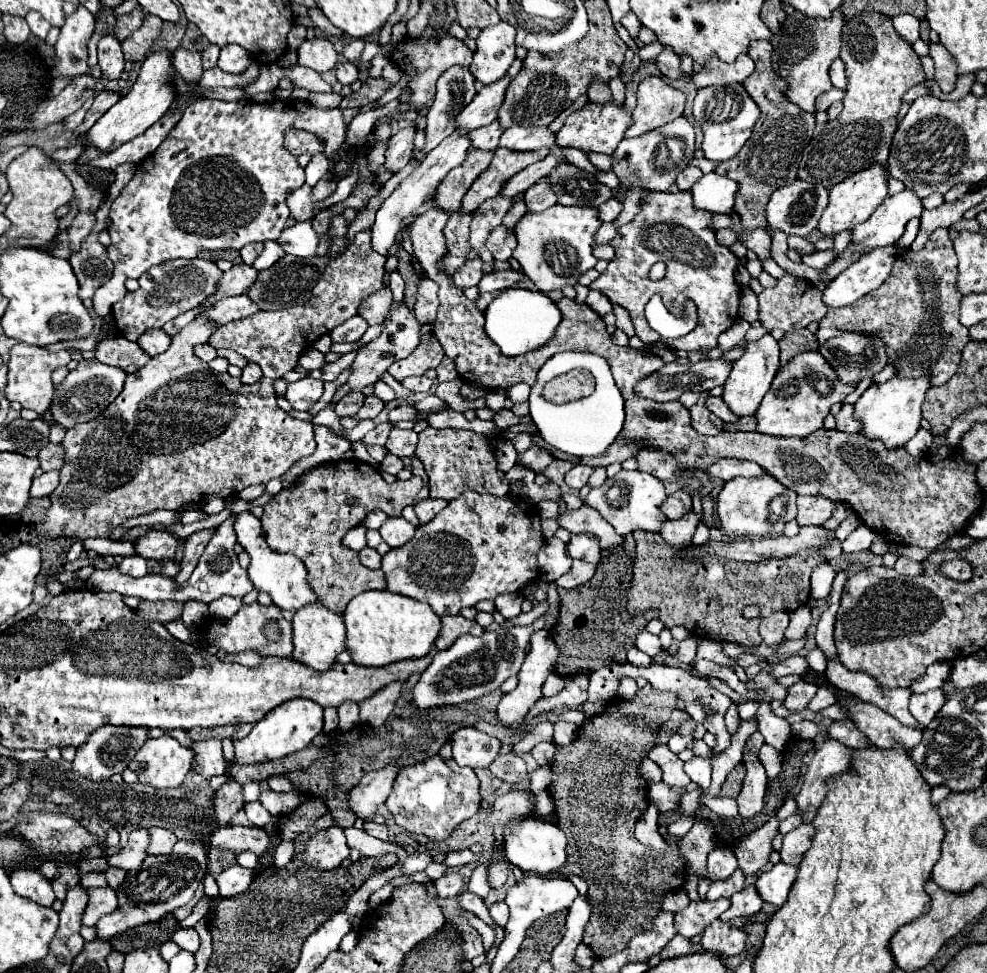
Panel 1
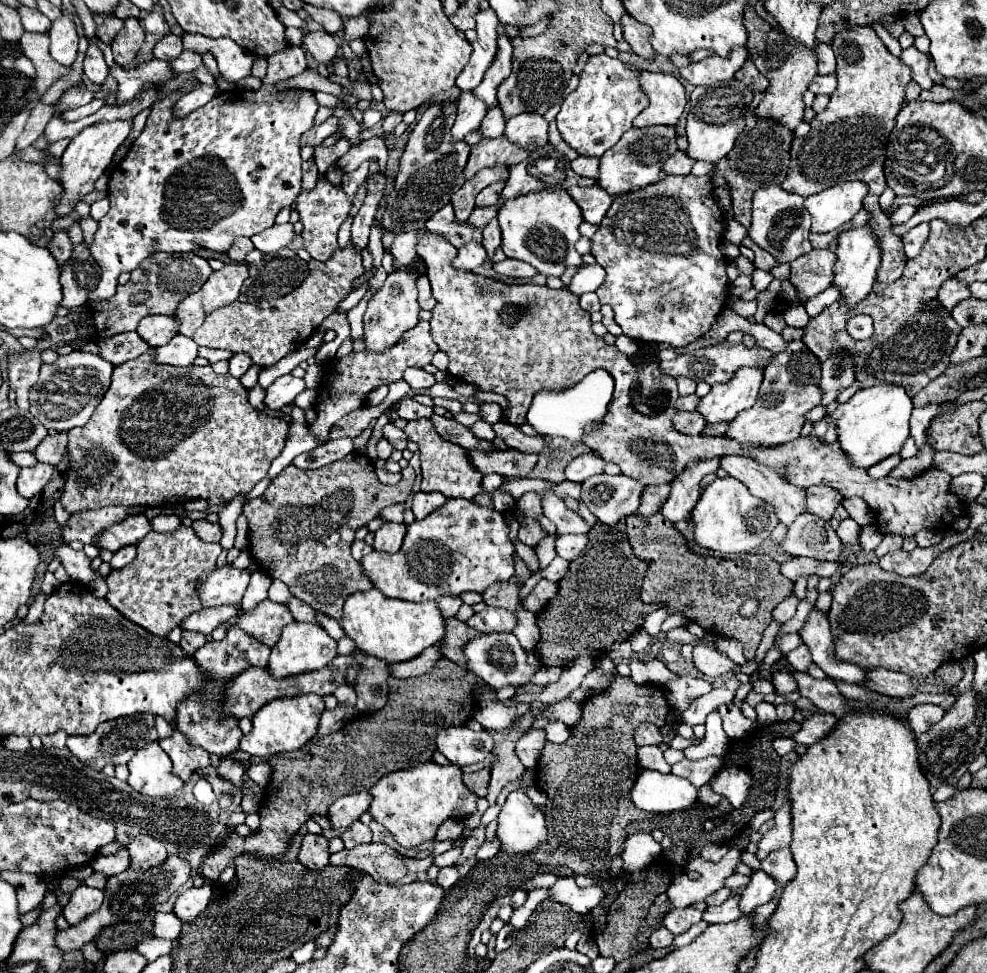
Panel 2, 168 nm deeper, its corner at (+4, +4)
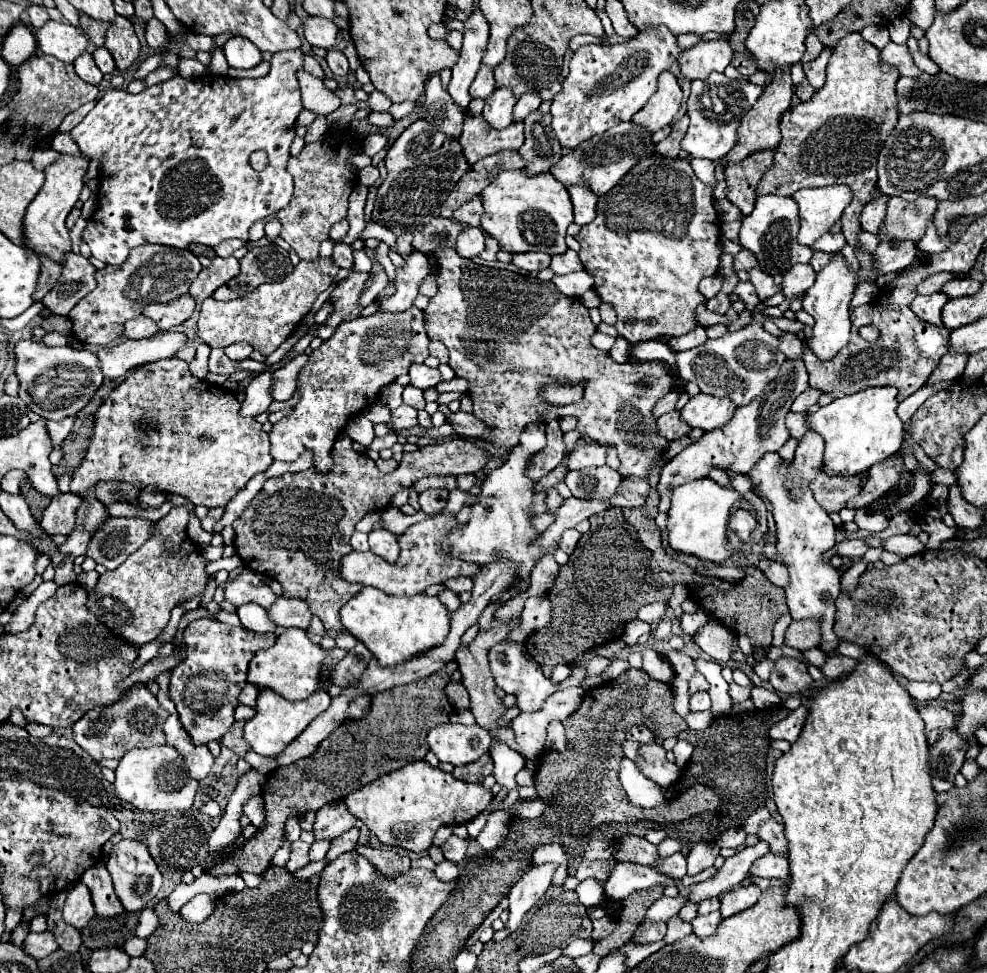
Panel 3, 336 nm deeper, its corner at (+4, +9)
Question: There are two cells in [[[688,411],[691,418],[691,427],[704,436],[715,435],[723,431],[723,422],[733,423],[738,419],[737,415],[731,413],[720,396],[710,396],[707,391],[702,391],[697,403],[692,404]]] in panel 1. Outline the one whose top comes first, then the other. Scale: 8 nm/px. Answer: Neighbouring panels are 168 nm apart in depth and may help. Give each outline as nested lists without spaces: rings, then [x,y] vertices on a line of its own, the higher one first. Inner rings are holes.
[[[702,391],[702,395],[696,404],[692,404],[688,408],[691,418],[691,427],[698,431],[700,435],[712,436],[723,431],[723,420],[717,418],[716,415],[710,413],[705,405],[707,397],[710,394],[707,391]]]
[[[720,396],[707,397],[705,405],[707,407],[707,410],[709,410],[710,413],[716,415],[717,418],[723,420],[724,423],[733,423],[738,419],[737,415],[731,413],[729,407],[727,407],[726,403],[723,402],[723,399],[721,399]]]

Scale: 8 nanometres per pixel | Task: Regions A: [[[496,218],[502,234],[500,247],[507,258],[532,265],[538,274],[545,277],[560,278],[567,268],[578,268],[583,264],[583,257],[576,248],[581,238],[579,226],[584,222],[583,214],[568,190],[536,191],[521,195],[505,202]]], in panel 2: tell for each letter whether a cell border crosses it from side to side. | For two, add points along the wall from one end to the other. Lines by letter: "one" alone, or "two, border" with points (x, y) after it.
A: one

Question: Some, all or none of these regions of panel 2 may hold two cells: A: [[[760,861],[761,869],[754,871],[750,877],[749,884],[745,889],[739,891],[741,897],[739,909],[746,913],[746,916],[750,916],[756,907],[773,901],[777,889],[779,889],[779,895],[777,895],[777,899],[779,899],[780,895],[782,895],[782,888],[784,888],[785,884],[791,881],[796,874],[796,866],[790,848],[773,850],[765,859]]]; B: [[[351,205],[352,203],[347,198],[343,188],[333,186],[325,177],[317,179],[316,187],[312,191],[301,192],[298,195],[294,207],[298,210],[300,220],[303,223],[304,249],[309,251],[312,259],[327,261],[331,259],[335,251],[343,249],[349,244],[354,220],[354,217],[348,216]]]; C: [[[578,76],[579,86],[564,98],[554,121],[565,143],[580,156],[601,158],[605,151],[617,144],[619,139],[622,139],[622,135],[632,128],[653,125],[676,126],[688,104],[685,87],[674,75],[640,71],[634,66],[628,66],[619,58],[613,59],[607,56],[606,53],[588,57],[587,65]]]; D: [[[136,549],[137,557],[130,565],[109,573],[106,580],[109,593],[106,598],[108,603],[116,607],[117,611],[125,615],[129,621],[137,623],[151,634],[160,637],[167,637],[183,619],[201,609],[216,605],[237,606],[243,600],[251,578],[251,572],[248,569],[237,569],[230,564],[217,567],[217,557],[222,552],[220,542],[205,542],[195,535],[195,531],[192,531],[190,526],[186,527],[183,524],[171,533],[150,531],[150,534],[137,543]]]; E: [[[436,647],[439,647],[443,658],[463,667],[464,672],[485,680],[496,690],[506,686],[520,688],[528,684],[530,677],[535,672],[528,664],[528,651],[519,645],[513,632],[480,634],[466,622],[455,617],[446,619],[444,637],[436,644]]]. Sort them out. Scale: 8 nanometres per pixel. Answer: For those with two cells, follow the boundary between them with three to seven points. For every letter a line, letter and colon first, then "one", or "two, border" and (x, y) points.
A: two, border (760, 870), (764, 870), (779, 885), (779, 889)
B: two, border (347, 215), (336, 233), (340, 248)
C: two, border (640, 71), (637, 77), (638, 85), (647, 103), (634, 117), (632, 127)
D: two, border (215, 566), (210, 570), (204, 571), (195, 583), (195, 594), (204, 607)
E: two, border (480, 635), (475, 635), (462, 648), (465, 661), (463, 666)

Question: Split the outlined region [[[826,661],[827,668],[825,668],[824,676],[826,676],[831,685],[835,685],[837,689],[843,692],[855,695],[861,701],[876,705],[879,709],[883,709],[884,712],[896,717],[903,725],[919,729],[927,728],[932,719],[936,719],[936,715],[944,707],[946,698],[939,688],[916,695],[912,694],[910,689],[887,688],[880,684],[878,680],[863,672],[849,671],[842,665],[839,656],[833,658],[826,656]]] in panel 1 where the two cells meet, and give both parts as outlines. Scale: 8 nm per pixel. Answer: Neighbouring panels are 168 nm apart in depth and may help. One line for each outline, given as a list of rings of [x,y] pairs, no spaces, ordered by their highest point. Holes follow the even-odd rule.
[[[826,656],[826,678],[837,689],[855,695],[861,701],[876,705],[884,712],[896,717],[900,723],[909,727],[922,728],[909,711],[912,692],[905,688],[887,688],[878,680],[863,672],[849,671],[842,665],[839,656]]]
[[[932,689],[923,694],[912,694],[910,698],[909,711],[915,720],[927,728],[932,719],[936,719],[941,708],[944,707],[945,696],[938,689]]]

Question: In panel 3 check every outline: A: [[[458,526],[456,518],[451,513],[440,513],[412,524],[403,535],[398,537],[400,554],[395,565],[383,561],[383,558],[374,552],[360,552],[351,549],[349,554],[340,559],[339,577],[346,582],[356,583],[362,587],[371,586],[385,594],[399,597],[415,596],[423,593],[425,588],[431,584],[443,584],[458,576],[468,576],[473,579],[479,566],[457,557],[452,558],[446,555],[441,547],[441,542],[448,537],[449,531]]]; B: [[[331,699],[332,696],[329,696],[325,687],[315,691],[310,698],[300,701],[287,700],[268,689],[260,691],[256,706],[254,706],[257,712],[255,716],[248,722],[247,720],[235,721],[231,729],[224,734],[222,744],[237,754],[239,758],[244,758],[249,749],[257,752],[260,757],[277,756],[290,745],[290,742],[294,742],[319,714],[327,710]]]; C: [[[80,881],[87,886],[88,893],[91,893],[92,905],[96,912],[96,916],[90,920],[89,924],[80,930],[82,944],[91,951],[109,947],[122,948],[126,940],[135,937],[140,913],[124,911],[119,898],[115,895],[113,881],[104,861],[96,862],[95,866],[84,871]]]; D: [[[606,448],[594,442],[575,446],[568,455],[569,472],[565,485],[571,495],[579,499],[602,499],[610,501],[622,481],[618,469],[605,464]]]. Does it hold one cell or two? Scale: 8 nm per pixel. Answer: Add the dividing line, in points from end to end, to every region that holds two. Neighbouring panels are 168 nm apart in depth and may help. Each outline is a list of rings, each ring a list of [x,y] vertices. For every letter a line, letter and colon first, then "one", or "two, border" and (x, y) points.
A: one
B: two, border (247, 722), (243, 727), (243, 737), (250, 748)
C: two, border (123, 910), (117, 916), (102, 917), (96, 915)
D: two, border (604, 465), (586, 467), (569, 470)

